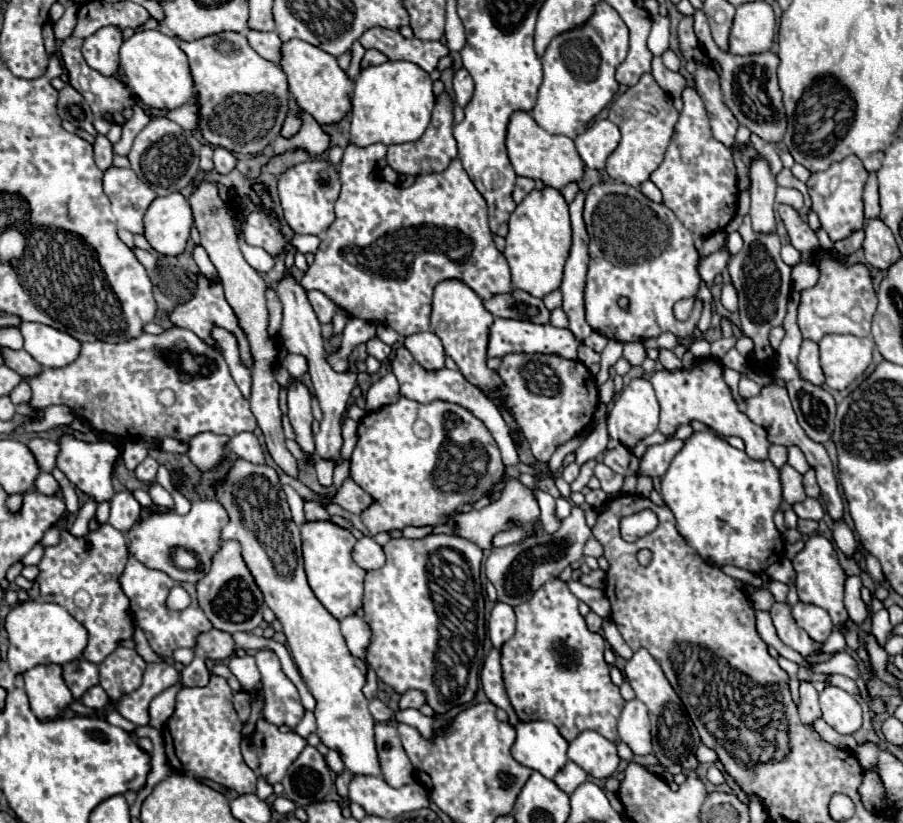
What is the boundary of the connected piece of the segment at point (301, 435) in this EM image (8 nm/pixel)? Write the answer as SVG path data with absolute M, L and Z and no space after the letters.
M297 378L287 388L287 404L289 404L289 414L287 416L293 424L299 446L307 454L313 454L315 452L315 442L313 442L313 434L311 434L311 422L313 422L311 392Z

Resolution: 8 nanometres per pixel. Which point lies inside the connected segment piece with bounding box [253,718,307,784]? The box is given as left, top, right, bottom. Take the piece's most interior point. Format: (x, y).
(277, 749)

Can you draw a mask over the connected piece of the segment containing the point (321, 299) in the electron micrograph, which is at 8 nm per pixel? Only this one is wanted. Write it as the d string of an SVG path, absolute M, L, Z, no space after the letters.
M317 290L307 292L307 296L309 296L309 302L311 302L311 306L313 306L319 322L321 322L321 324L329 324L329 322L333 320L335 312L337 312L337 306L335 306L325 294L321 294L321 292L317 292Z

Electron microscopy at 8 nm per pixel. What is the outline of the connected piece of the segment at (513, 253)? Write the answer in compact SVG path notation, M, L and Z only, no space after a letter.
M555 188L533 190L527 198L515 208L509 220L505 258L511 266L513 286L529 292L531 296L545 298L549 292L561 286L563 266L571 248L571 224L567 202L561 192Z

